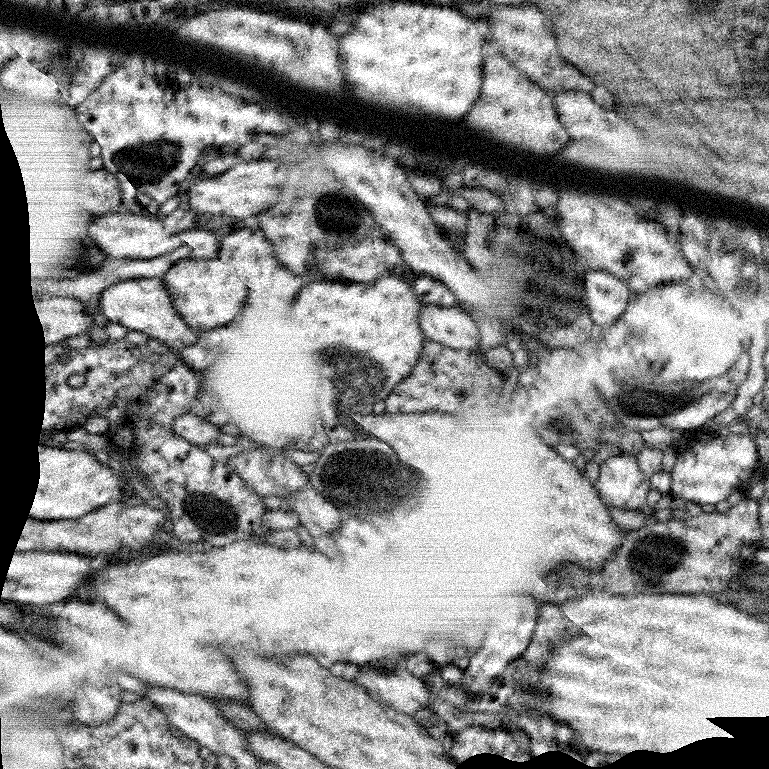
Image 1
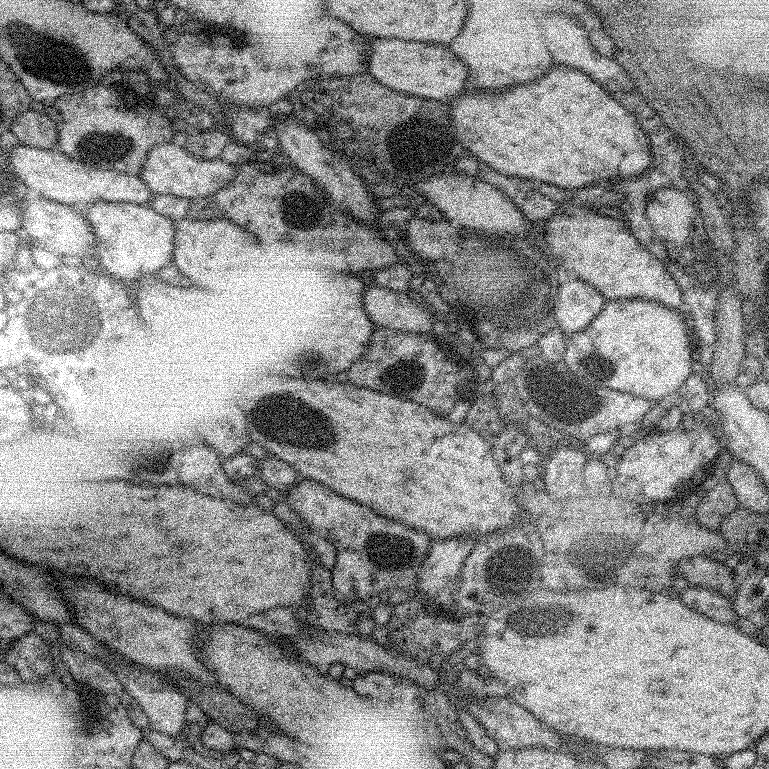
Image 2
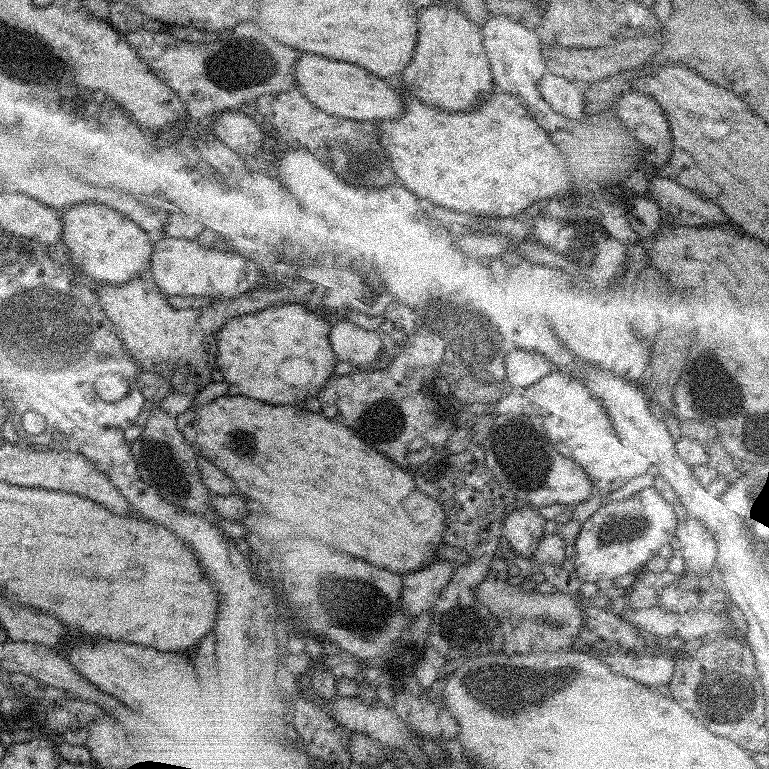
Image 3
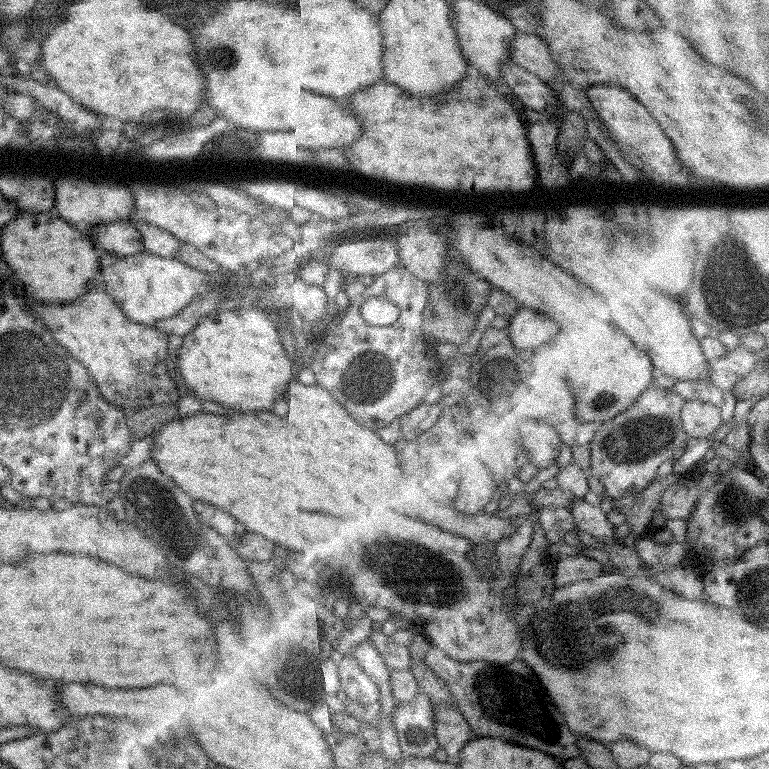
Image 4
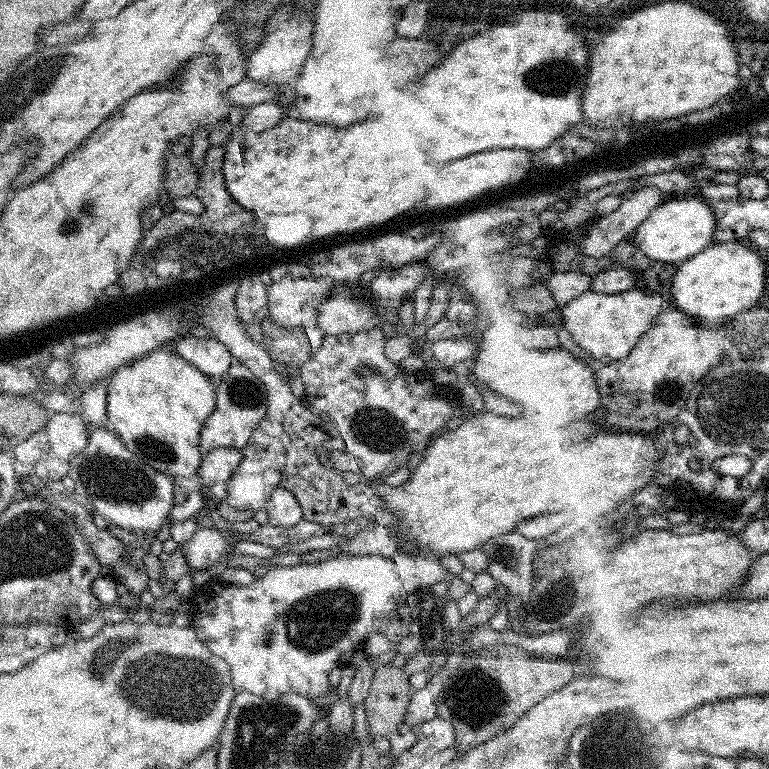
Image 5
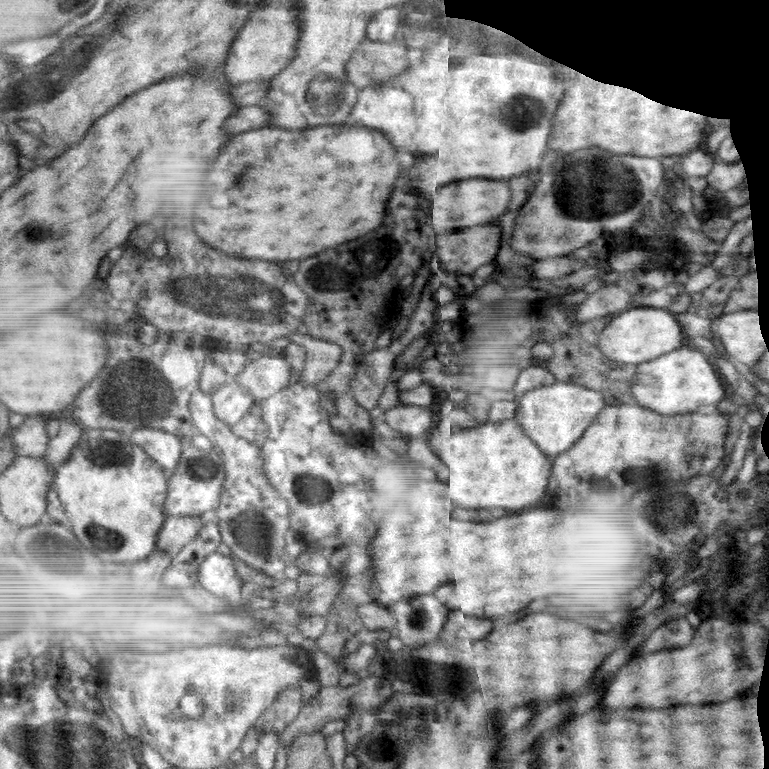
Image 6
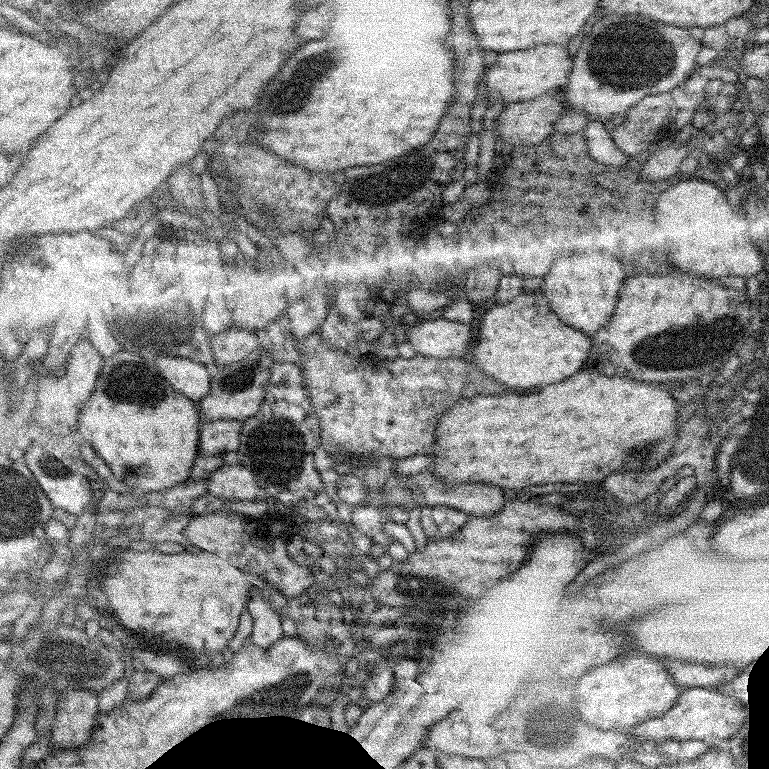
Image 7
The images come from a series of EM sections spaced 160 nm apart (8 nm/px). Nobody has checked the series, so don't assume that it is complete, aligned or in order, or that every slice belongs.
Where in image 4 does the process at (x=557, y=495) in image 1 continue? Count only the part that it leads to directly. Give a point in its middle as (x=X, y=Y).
(x=298, y=445)

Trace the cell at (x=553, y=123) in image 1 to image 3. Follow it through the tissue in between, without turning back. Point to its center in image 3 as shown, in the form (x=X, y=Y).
(x=451, y=70)

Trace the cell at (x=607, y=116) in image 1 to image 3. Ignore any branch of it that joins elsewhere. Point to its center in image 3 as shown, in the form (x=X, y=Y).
(x=517, y=63)

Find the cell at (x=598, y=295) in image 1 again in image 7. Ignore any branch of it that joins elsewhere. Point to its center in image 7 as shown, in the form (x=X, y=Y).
(x=187, y=377)

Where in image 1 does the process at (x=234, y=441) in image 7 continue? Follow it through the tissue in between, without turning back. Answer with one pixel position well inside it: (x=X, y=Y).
(x=621, y=483)

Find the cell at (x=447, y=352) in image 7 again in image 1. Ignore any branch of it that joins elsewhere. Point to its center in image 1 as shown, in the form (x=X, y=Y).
(x=453, y=327)

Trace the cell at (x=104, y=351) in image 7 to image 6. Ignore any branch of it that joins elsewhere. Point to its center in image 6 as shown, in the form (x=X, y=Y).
(x=58, y=447)

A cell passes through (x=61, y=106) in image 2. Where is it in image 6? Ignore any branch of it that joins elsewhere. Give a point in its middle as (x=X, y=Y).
(x=746, y=334)

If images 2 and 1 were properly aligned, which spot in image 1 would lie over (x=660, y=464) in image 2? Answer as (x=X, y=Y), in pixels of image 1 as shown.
(x=709, y=466)

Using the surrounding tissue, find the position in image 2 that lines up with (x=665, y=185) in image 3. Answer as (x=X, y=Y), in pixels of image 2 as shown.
(x=716, y=125)

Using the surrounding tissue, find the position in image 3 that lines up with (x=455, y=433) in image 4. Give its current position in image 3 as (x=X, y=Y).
(x=462, y=479)

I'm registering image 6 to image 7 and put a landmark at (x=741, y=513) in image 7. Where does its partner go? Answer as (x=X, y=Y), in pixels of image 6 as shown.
(x=718, y=643)

